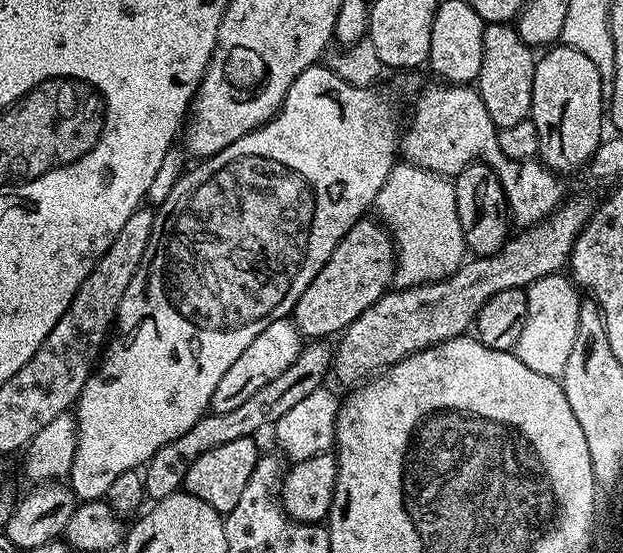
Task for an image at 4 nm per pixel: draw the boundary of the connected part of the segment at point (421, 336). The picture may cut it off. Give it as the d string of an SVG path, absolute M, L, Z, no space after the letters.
M573 197L561 202L561 206L549 217L539 223L522 228L518 235L510 236L498 253L489 257L474 256L466 260L458 269L441 281L428 281L426 285L397 287L387 291L363 315L359 315L340 334L341 342L335 345L332 354L332 376L337 376L348 387L356 387L369 380L370 377L390 369L392 365L400 365L403 359L415 355L419 351L429 349L433 345L443 343L452 337L468 334L474 328L479 311L491 295L499 291L512 289L528 290L539 279L560 274L568 266L569 256L575 247L575 239L583 231L585 224L593 218L595 201L589 197Z

